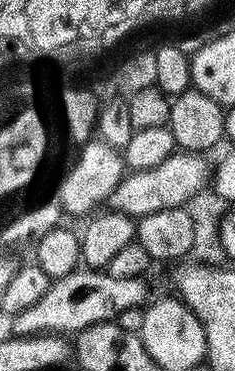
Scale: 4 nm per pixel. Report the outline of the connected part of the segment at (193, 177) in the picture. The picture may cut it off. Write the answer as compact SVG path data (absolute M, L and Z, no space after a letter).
M176 151L169 159L157 163L157 167L128 172L119 186L111 192L109 205L116 213L124 213L136 219L153 215L153 211L181 209L195 195L208 188L212 166L207 166L206 156L186 151Z

